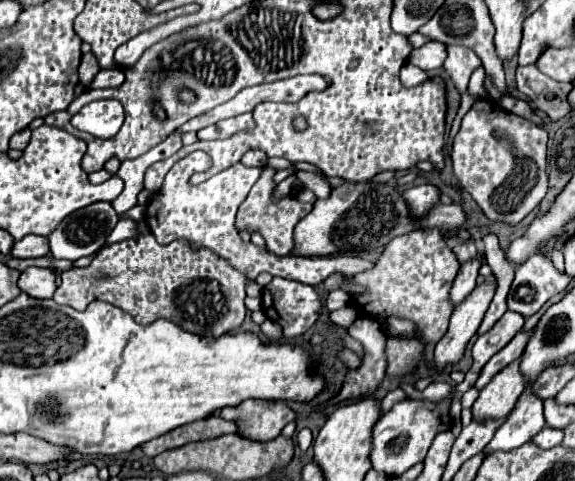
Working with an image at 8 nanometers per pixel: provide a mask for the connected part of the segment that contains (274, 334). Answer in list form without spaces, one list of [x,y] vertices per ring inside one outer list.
[[[265,320],[265,322],[261,324],[261,332],[263,332],[269,340],[279,340],[279,338],[281,338],[281,326],[279,326],[277,322],[273,322],[273,320]]]

